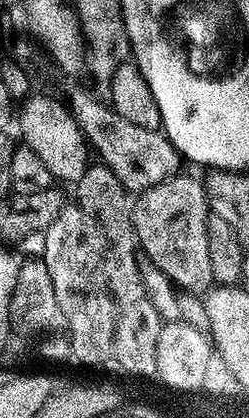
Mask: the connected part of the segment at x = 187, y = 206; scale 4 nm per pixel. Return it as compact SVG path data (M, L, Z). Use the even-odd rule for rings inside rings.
M186 172L174 174L166 178L161 184L142 191L134 199L131 207L131 223L135 225L135 240L138 249L154 264L165 272L170 282L175 283L180 291L192 290L193 293L202 295L212 289L213 268L209 264L209 232L207 231L207 216L209 203L207 188L202 181L190 178Z

